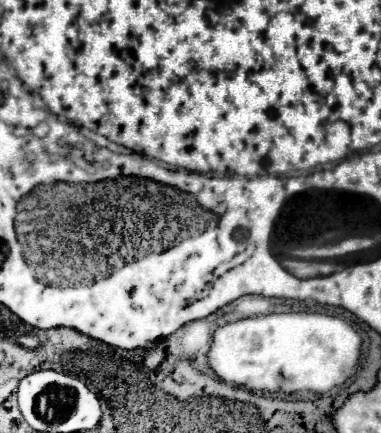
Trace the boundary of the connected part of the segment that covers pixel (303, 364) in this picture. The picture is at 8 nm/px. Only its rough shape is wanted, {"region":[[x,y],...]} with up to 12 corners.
{"region":[[320,312],[242,318],[208,366],[250,392],[342,386],[362,336]]}

